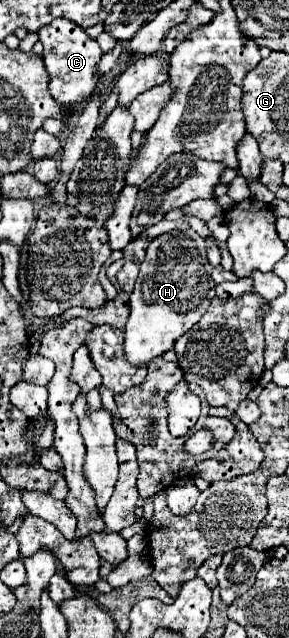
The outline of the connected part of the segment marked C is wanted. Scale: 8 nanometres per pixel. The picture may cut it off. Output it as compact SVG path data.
M54 19L46 27L42 27L38 35L44 45L42 59L46 71L50 73L50 87L48 87L50 95L62 105L64 111L70 111L70 115L74 115L86 103L86 99L90 99L96 83L100 81L100 71L98 71L98 63L102 57L100 45L98 41L90 39L82 27L66 19Z

